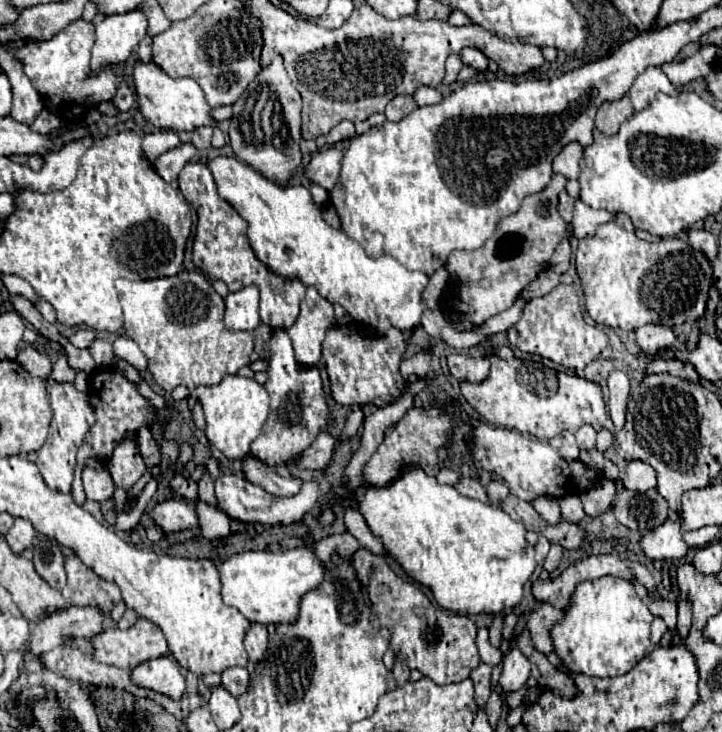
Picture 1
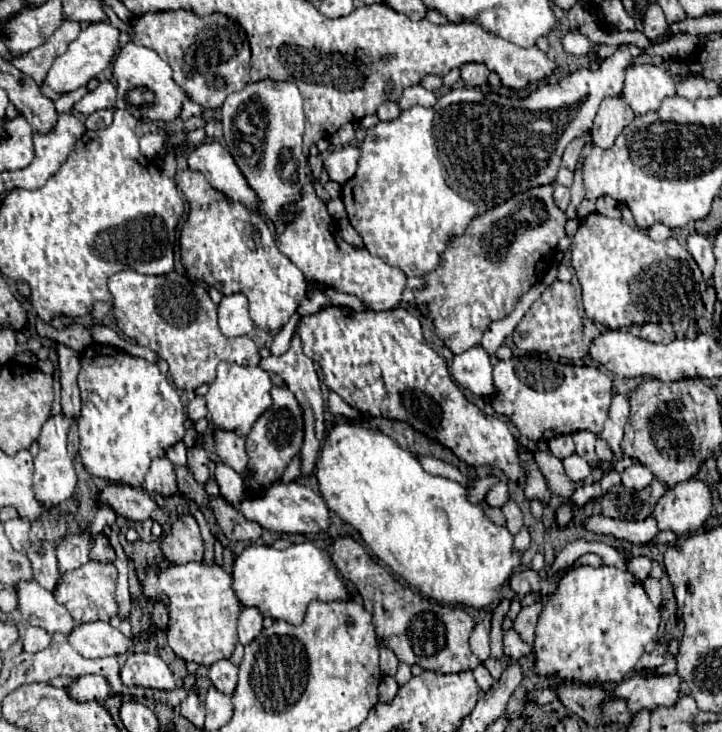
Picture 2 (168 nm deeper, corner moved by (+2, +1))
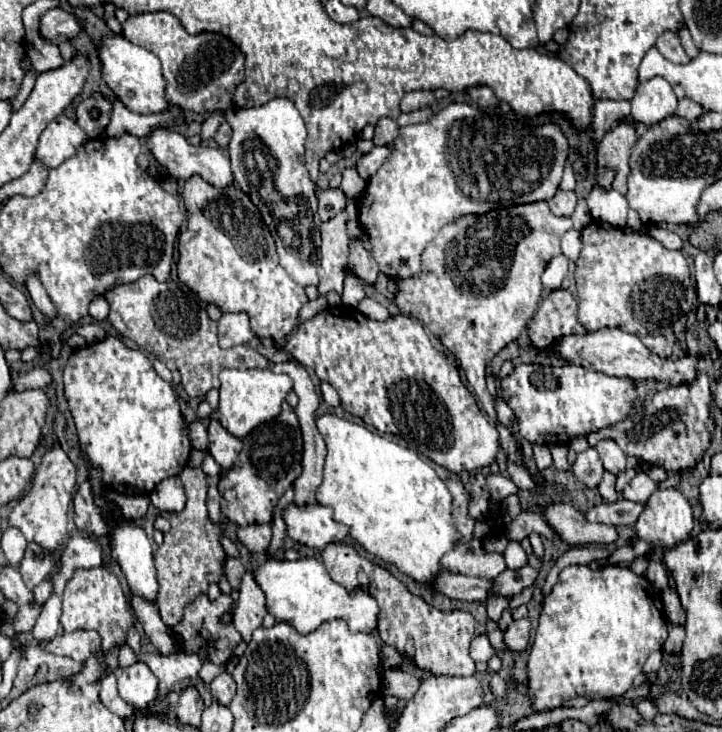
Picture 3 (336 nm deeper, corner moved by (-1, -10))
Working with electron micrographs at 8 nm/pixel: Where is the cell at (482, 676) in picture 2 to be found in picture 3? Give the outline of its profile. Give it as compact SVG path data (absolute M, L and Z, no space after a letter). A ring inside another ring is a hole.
M493 673L493 675L491 675L491 693L495 695L495 699L501 699L501 697L505 695L505 691L507 691L505 681L503 681L497 673Z

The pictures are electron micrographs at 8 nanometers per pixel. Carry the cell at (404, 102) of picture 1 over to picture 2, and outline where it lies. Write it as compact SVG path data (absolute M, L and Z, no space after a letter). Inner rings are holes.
M384 102L384 104L378 108L376 114L378 114L378 118L380 118L382 122L390 122L390 120L394 120L394 118L400 116L400 108L398 108L396 102Z

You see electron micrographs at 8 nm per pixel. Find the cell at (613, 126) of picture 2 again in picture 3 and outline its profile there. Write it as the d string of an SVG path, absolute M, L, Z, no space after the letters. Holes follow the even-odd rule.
M621 121L615 127L611 127L597 145L597 163L605 167L613 167L617 171L613 189L619 193L627 191L629 155L635 141L637 141L635 127L629 121Z

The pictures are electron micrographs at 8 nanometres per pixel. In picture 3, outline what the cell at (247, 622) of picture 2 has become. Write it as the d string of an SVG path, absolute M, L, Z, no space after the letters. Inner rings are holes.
M245 573L239 587L239 601L233 615L233 625L241 633L243 641L249 643L255 629L263 625L265 617L265 595L261 587L255 583L251 573Z

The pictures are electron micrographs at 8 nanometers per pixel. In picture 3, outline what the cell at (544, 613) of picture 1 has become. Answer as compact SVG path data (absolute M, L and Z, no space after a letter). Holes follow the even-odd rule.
M519 619L513 621L511 627L505 631L505 643L511 651L525 651L529 645L529 631L531 631L531 621L529 619Z

